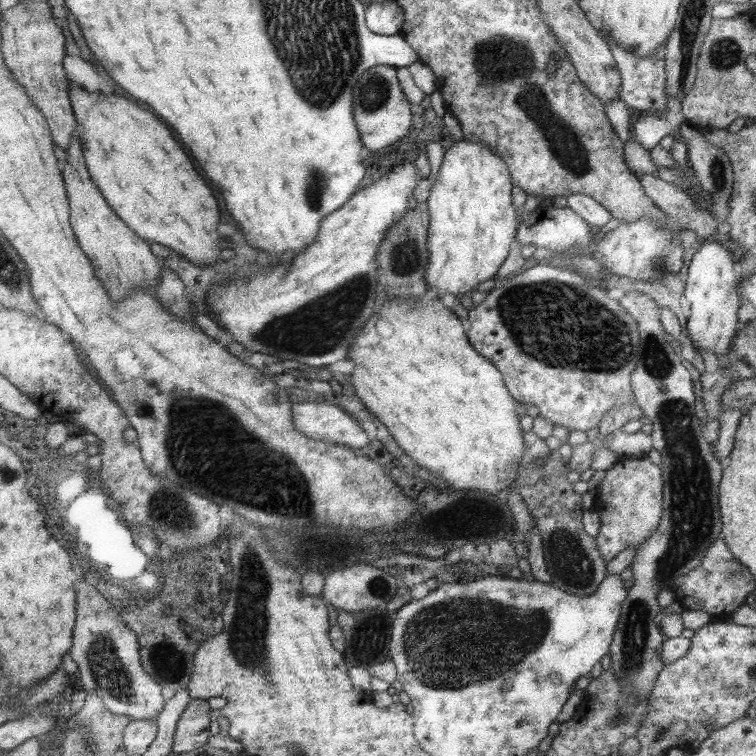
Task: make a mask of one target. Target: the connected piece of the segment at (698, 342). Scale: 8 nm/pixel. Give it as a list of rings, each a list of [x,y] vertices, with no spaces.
[[[715,241],[700,243],[701,247],[693,250],[689,268],[686,270],[684,296],[690,305],[690,314],[686,329],[692,346],[701,354],[707,351],[717,358],[727,358],[731,342],[737,330],[737,290],[735,290],[735,272],[733,256],[729,249]]]

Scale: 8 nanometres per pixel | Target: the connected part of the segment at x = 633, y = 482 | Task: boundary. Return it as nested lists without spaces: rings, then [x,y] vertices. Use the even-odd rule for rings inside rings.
[[[618,458],[605,471],[603,480],[595,488],[595,498],[590,510],[597,512],[600,526],[594,541],[605,562],[625,549],[637,549],[653,536],[659,526],[659,514],[663,514],[664,478],[663,471],[641,458]]]

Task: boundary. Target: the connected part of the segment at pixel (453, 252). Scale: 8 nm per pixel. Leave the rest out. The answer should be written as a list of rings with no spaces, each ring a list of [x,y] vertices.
[[[465,140],[453,141],[435,174],[435,181],[429,189],[426,201],[430,225],[428,231],[428,269],[424,280],[428,289],[435,287],[437,297],[443,293],[453,294],[457,300],[467,291],[472,292],[479,282],[491,280],[497,268],[503,264],[515,226],[515,210],[512,206],[512,177],[507,164],[498,158],[487,146]]]

